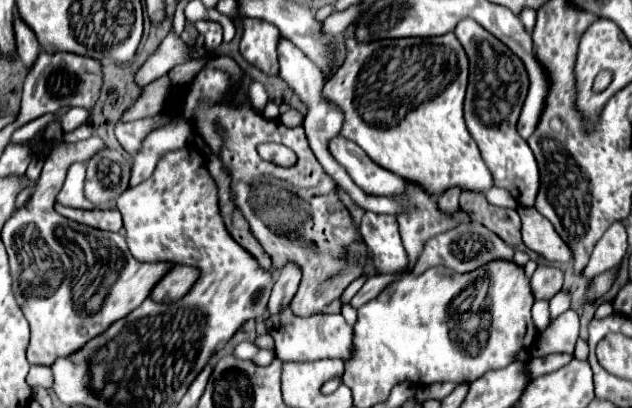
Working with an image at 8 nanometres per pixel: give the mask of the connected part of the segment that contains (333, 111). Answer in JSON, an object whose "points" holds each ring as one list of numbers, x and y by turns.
{"points":[[280,38,280,46,278,46,278,56,280,56,280,78,284,82,288,82,288,86,294,90,294,94,302,100,302,104,306,106,306,118,304,118,304,130,306,130,306,138,310,142,310,148,312,152,316,154,319,163,327,174,329,174,337,183,337,185,346,190,350,194,350,198,364,210,372,210,372,212,380,212,380,214,396,214,400,208,390,200,390,198,384,198,384,196,370,196,370,194,364,194,362,190,353,182,348,176,346,171,329,152,328,140,338,136,340,130,342,130,342,110,336,106,336,104,330,104,330,100,326,100,322,96,322,88,324,88,324,78,320,74,320,70,304,56,302,50,298,50,292,42]]}

